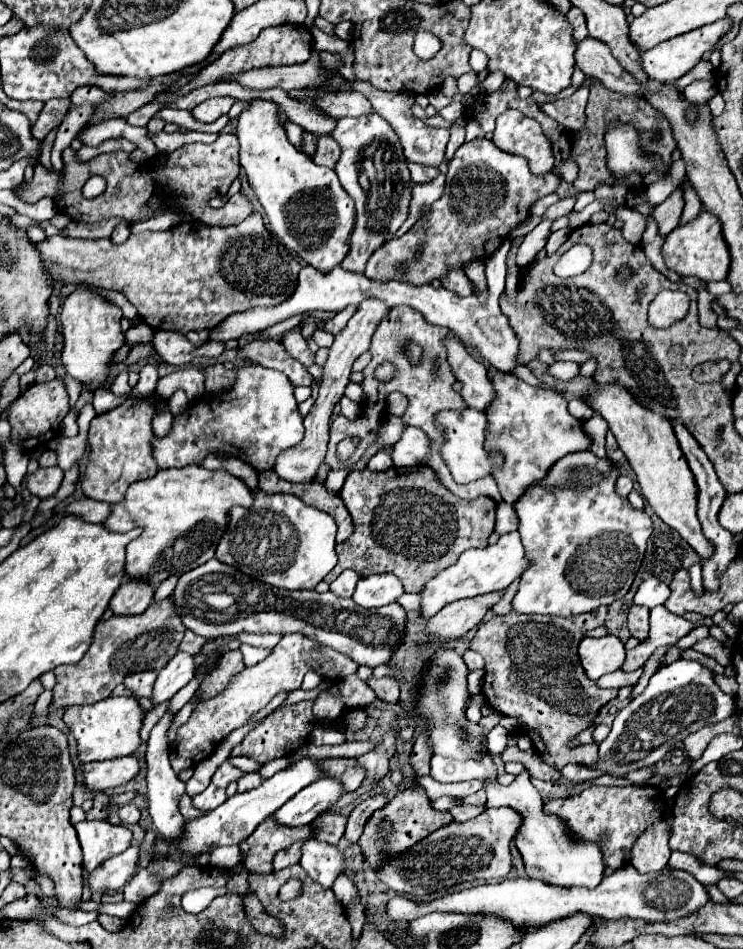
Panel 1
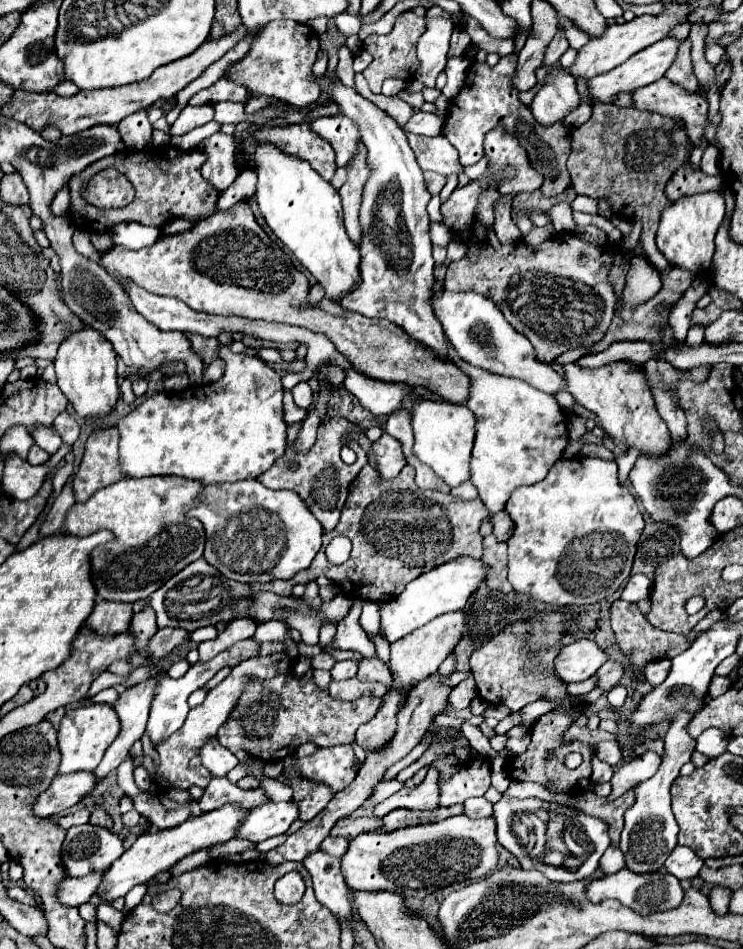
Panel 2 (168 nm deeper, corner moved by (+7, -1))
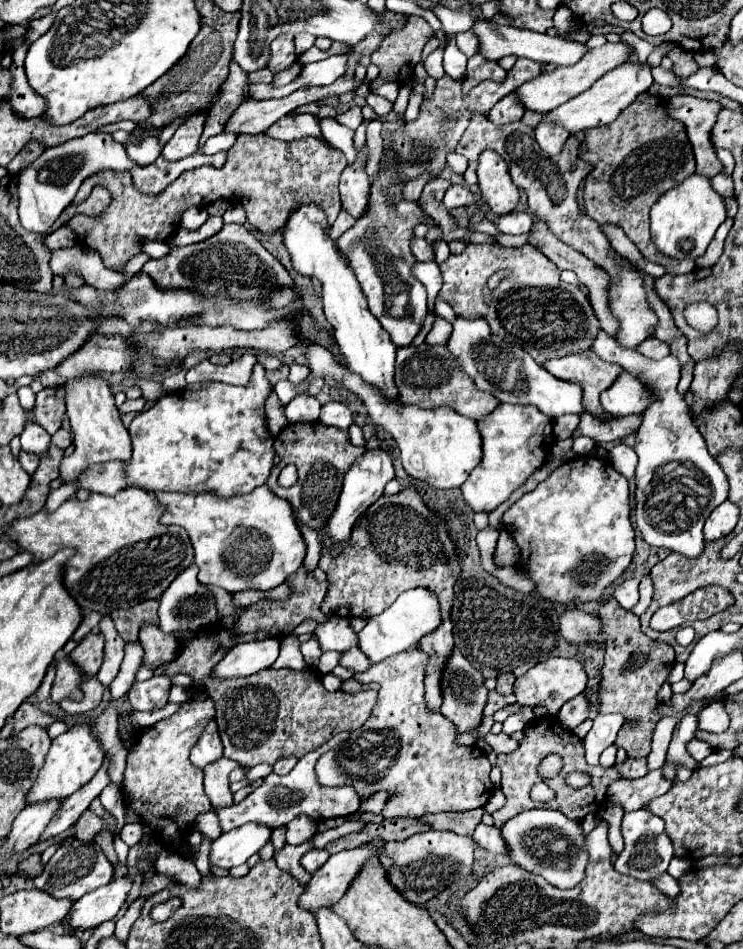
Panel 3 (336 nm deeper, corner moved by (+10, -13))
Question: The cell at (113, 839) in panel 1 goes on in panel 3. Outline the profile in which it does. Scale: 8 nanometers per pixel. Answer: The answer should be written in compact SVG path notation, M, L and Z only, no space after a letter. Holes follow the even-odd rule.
M73 840L67 846L61 846L53 858L45 864L43 872L35 878L35 888L55 896L55 898L67 898L67 900L79 900L83 894L105 886L113 880L113 866L105 858L103 850L95 842L81 842Z

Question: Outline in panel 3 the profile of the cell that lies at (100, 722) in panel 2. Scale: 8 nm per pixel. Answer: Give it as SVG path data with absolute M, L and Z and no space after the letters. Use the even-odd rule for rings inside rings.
M75 724L69 732L57 736L51 742L51 748L39 770L39 776L37 776L35 784L27 790L27 806L39 804L45 800L65 800L67 796L71 796L73 792L83 788L95 776L95 772L101 768L101 764L103 764L103 748L91 736L89 724Z

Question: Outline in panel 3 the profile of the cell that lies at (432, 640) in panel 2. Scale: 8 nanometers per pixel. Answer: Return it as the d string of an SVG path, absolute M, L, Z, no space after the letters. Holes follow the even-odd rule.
M411 648L405 652L399 652L375 666L371 666L363 674L355 674L359 682L377 682L379 694L377 704L371 712L371 718L355 732L349 734L345 742L335 746L333 750L325 752L317 764L315 774L321 786L335 788L335 786L353 786L355 792L361 796L361 800L369 798L375 792L389 792L389 800L383 808L383 818L399 818L399 816L411 816L421 818L425 814L435 812L461 812L461 810L473 810L479 806L485 806L485 802L491 798L495 786L489 780L491 762L487 754L479 746L461 746L457 744L457 728L451 720L447 720L441 712L429 710L423 694L423 676L425 676L425 664L427 654L419 648Z

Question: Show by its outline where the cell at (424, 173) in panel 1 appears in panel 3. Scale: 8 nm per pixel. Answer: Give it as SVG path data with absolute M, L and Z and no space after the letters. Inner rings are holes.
M445 178L427 182L423 192L421 192L421 198L419 198L419 204L423 206L421 210L427 212L427 216L431 216L439 224L439 228L443 230L443 234L449 242L459 240L463 236L469 236L471 242L475 242L475 240L477 242L493 242L487 234L471 234L471 232L467 232L467 228L461 228L461 226L453 224L453 220L447 214L447 208L443 206L443 194L449 186L451 186L451 182L445 180Z

